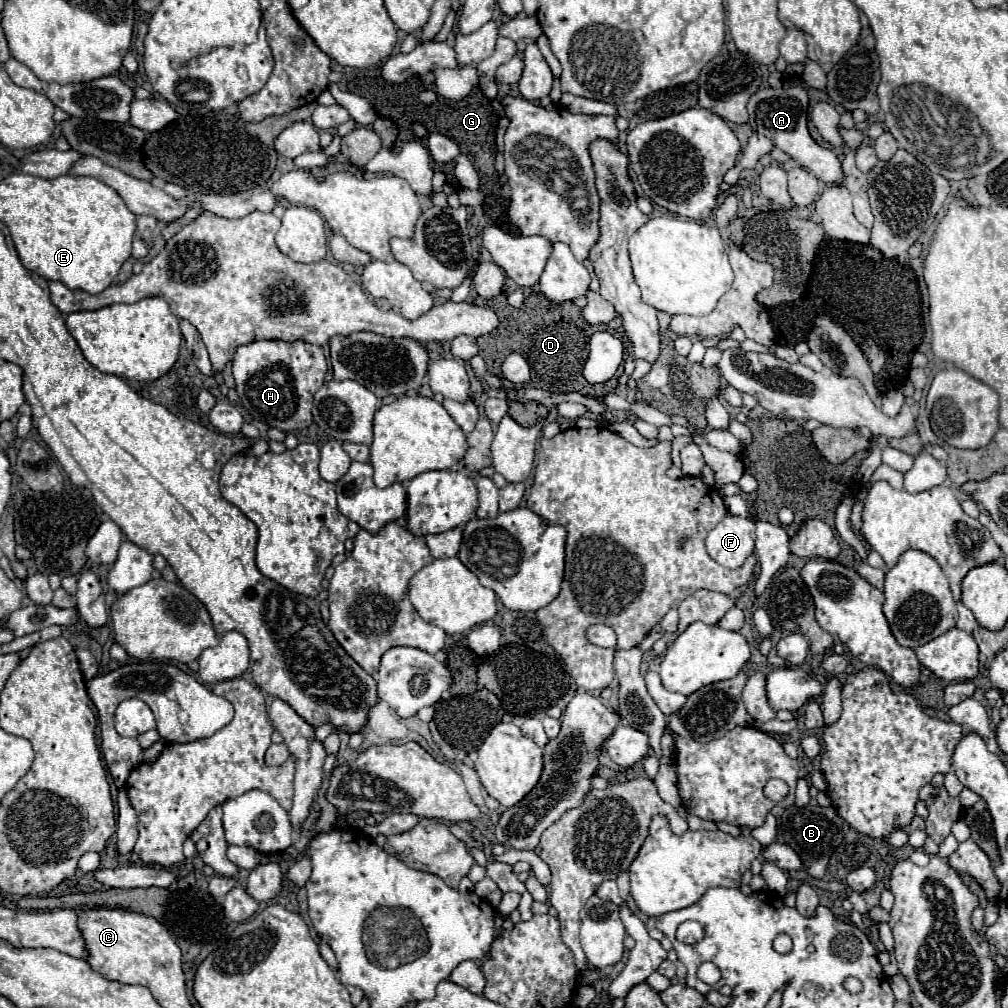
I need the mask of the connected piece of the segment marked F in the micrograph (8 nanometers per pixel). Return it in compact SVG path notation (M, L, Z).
M727 516L707 536L709 556L725 568L739 568L755 550L755 522Z

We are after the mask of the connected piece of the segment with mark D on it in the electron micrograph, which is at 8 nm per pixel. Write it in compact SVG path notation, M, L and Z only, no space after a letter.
M501 294L493 298L489 304L481 296L475 300L477 306L489 306L499 314L499 330L477 338L479 356L487 362L489 372L501 374L503 358L511 352L523 354L531 360L531 386L543 388L549 392L581 392L591 398L601 398L617 386L617 380L609 380L607 384L593 386L583 378L583 364L587 360L587 342L593 332L605 330L605 326L591 326L583 320L581 308L573 306L573 302L553 304L543 294L529 294L525 306L521 310L509 306L507 298Z

